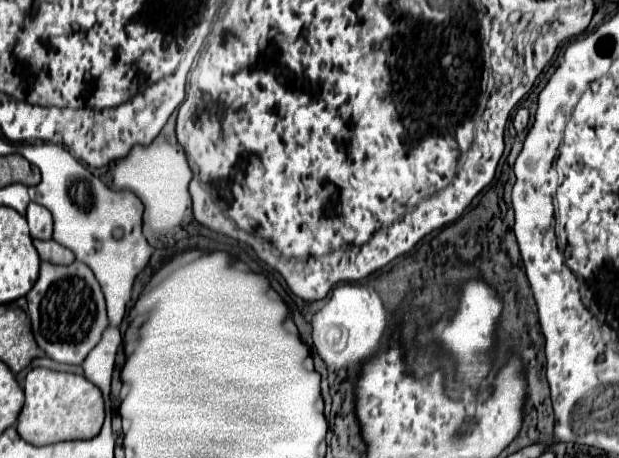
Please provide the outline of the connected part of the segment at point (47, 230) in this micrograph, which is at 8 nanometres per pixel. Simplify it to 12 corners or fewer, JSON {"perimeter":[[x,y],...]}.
{"perimeter":[[31,203],[25,217],[33,239],[51,239],[53,221],[43,205]]}

